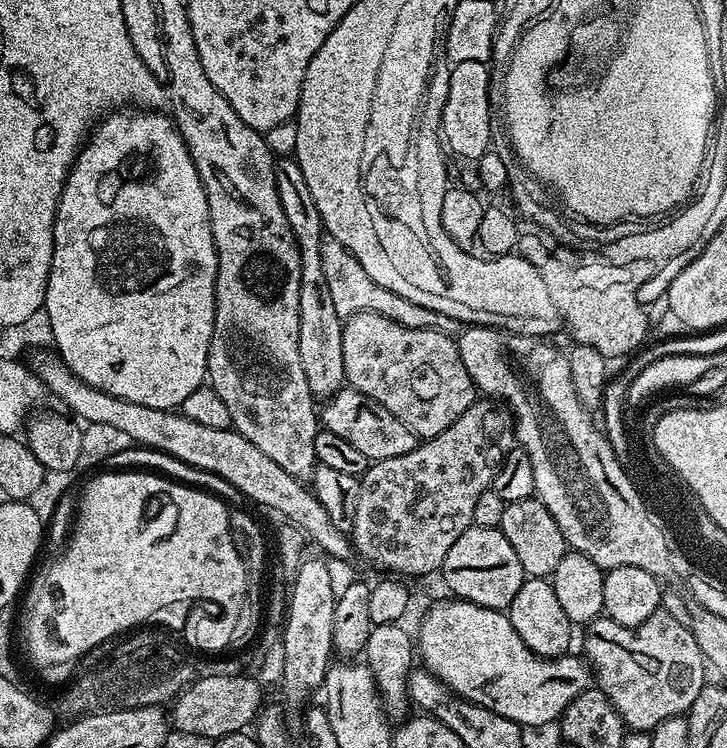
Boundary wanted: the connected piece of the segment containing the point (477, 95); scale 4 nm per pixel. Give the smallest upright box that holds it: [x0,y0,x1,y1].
[441,60,494,162]

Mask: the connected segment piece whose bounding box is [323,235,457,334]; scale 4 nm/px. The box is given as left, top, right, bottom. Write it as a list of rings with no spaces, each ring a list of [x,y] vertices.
[[[330,235],[324,237],[324,269],[326,270],[326,283],[330,286],[330,295],[334,298],[334,306],[342,318],[356,315],[359,312],[377,312],[394,322],[407,328],[433,328],[439,332],[455,333],[456,320],[444,312],[435,312],[432,307],[424,302],[410,302],[410,298],[402,298],[374,282],[370,274],[366,274],[364,267]]]

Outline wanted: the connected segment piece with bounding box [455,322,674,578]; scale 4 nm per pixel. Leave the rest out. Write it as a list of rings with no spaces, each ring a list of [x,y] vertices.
[[[473,323],[473,328],[461,331],[455,337],[462,366],[470,374],[473,384],[485,397],[507,404],[512,411],[516,429],[516,444],[523,448],[534,468],[535,495],[550,510],[564,541],[573,552],[581,552],[590,562],[605,570],[618,566],[638,566],[657,578],[672,568],[673,537],[661,515],[653,510],[648,501],[628,476],[628,469],[615,456],[612,443],[592,421],[593,413],[584,407],[574,390],[570,378],[567,355],[559,352],[547,339],[536,334],[509,332],[507,328],[491,328]]]

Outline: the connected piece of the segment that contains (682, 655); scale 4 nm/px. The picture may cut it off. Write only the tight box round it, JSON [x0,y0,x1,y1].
[583,610,706,732]

